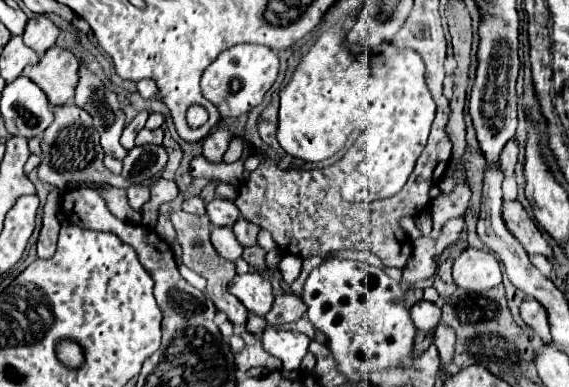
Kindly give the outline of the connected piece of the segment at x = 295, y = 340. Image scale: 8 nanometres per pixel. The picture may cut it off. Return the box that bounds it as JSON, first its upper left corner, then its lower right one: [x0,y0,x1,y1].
[261,328,311,370]

